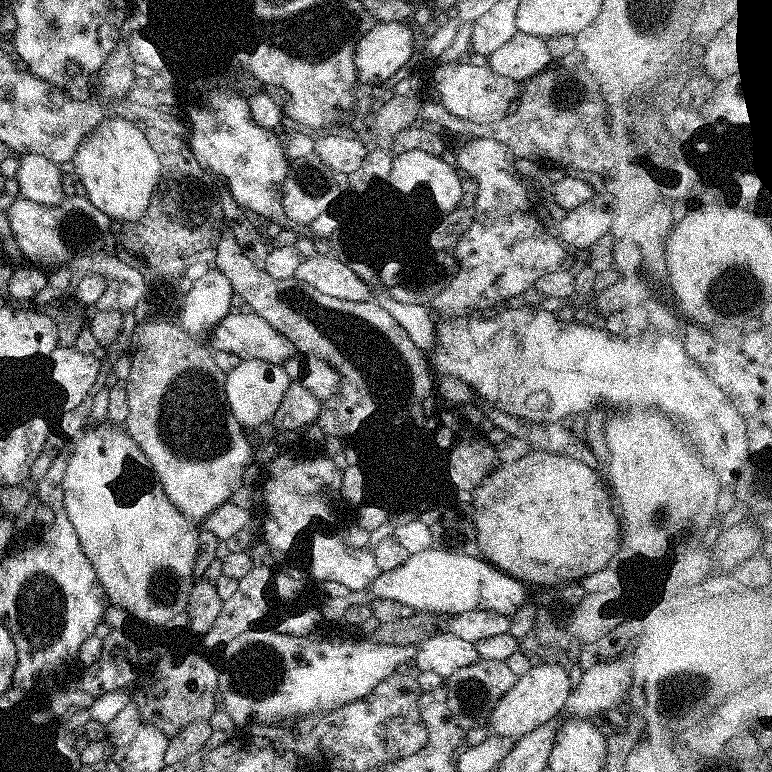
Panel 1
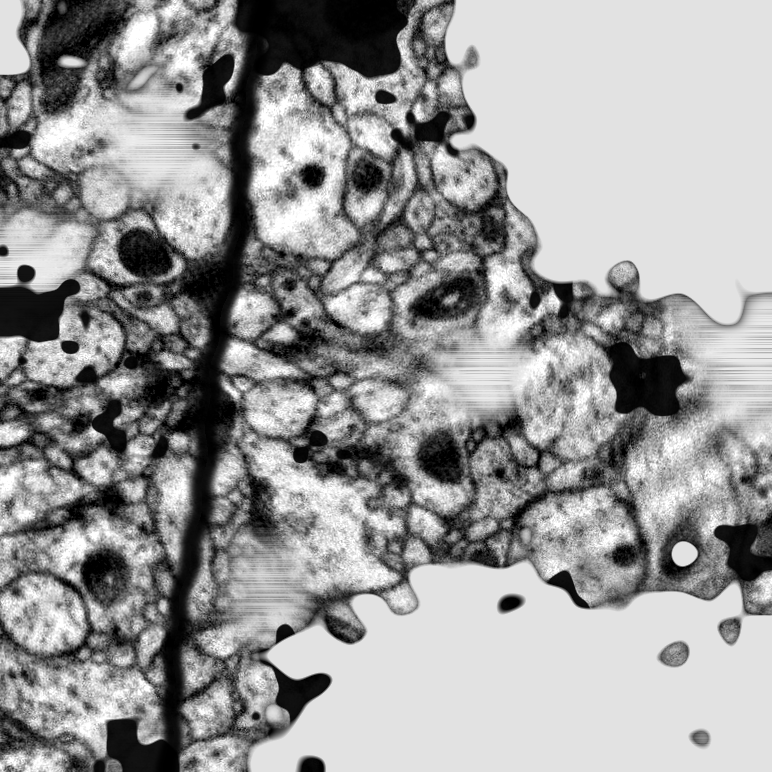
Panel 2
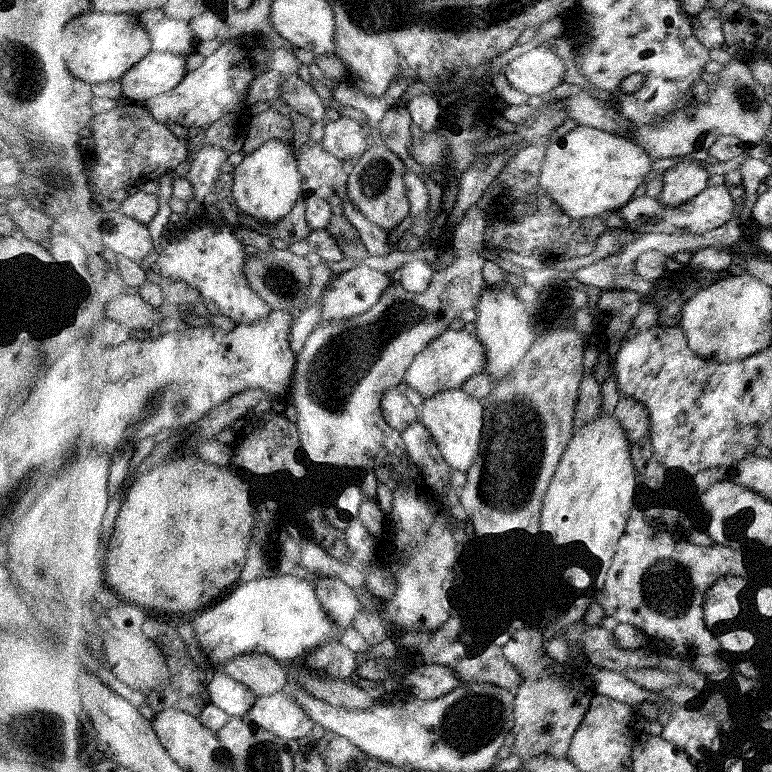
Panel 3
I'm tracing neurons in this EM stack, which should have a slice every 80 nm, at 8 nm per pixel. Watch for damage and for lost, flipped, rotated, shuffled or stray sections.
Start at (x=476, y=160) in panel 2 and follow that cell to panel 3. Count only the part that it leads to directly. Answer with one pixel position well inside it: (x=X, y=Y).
(x=267, y=185)

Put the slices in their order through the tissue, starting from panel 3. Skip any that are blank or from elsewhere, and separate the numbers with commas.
3, 1, 2

